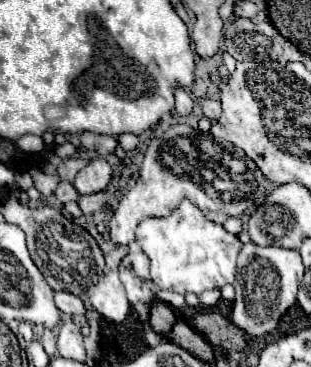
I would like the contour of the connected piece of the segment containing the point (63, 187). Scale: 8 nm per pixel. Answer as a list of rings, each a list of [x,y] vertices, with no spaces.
[[[59,182],[57,190],[55,190],[55,196],[57,196],[63,204],[67,204],[67,202],[71,202],[71,200],[77,200],[77,198],[79,198],[79,194],[77,194],[77,190],[73,188],[73,184],[71,184],[71,182]]]

